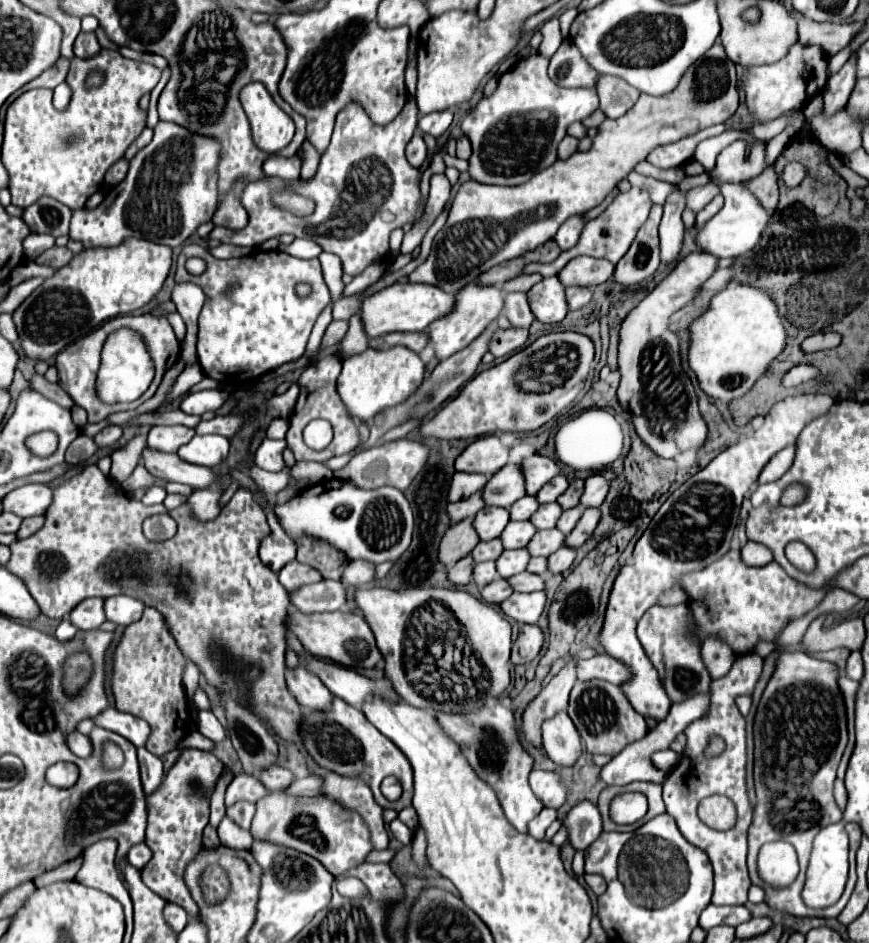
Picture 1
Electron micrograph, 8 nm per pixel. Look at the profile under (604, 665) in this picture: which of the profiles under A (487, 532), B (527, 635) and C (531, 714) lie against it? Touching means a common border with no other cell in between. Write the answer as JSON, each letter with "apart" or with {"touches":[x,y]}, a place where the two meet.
{"A":"apart","B":"apart","C":{"touches":[574,671]}}

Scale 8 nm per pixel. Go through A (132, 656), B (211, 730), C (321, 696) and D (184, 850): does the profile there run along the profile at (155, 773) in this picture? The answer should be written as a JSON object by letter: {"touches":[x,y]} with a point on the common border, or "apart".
{"A":{"touches":[151,752]},"B":"apart","C":"apart","D":{"touches":[157,786]}}

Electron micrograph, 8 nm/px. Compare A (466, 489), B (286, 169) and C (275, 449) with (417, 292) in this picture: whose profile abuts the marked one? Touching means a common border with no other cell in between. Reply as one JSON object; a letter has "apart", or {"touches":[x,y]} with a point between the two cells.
{"A":"apart","B":"apart","C":"apart"}

